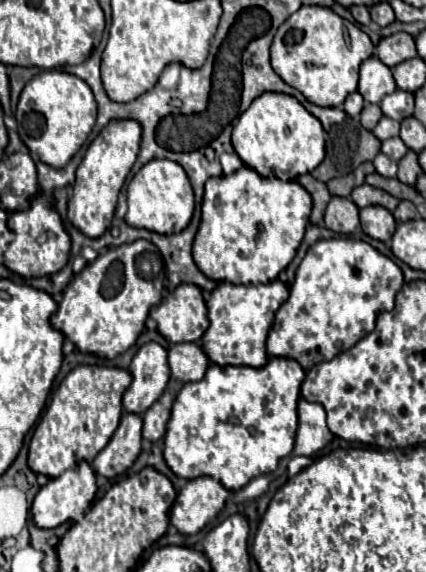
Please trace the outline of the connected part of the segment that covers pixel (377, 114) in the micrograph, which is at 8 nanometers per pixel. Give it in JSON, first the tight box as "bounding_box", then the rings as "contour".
{"bounding_box":[361,103,383,131],"contour":[[[367,103],[367,105],[363,107],[363,113],[361,113],[361,125],[371,131],[371,129],[379,123],[381,117],[383,117],[381,107],[379,107],[379,105],[373,105],[373,103]]]}

